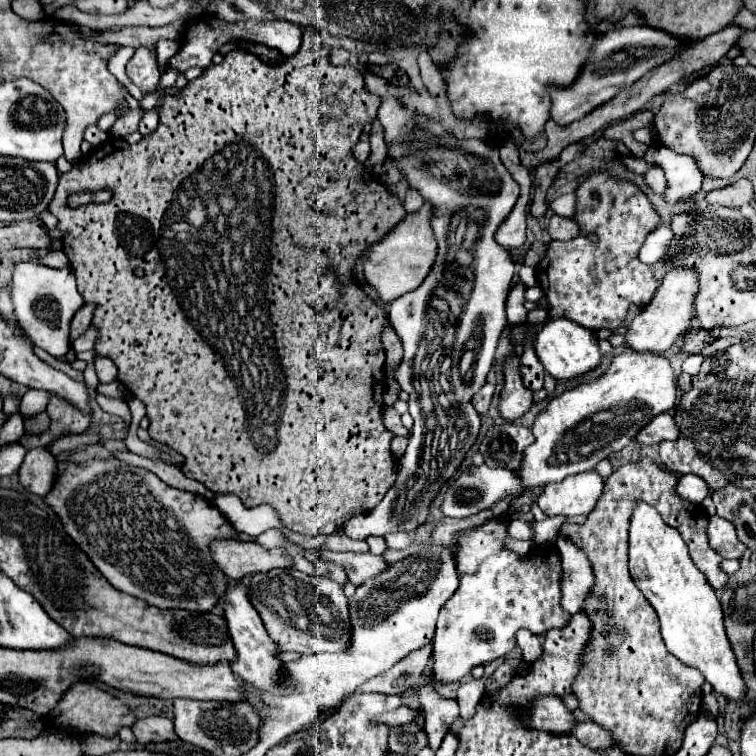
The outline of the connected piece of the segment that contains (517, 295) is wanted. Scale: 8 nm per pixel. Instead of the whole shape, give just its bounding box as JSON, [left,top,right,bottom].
[506,282,528,326]

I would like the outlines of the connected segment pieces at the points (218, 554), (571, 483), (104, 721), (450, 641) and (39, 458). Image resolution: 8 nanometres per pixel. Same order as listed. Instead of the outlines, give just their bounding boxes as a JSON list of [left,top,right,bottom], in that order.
[[212,540,292,580],[536,470,604,516],[50,682,136,738],[432,544,570,684],[18,448,56,496]]

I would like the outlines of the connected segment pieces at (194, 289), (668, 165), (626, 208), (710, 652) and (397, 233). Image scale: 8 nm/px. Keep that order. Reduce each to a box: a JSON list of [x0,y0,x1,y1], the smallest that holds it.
[[48,28,402,534],[644,144,704,202],[536,172,664,332],[630,502,746,702],[364,202,438,308]]

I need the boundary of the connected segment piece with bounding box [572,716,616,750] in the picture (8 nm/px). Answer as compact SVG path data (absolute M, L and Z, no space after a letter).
M582 716L582 726L578 726L578 730L574 730L574 734L582 744L594 748L594 750L604 750L614 746L616 738L612 732L604 730L600 724L596 726L596 722L590 722L590 718Z

